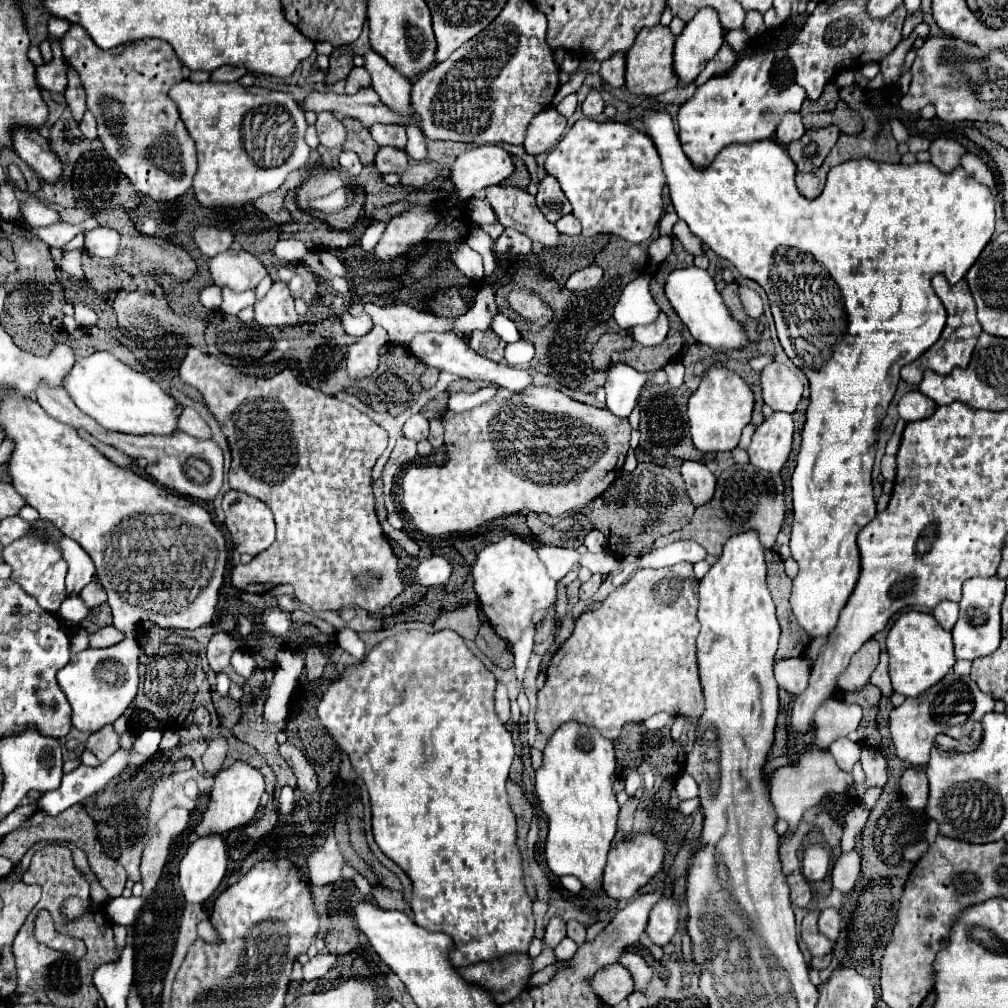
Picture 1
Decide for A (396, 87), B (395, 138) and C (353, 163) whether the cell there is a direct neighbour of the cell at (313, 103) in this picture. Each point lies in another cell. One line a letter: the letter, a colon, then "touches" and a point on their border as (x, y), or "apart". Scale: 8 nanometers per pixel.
A: touches (385, 105)
B: touches (385, 123)
C: apart

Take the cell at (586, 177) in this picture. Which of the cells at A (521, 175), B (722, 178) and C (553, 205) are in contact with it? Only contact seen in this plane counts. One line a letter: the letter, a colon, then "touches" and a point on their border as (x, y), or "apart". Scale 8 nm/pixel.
A: apart
B: touches (658, 155)
C: touches (562, 191)

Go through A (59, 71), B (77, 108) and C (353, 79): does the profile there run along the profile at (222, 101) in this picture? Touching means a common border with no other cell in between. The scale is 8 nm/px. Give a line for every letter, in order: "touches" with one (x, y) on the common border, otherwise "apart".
A: apart
B: apart
C: apart

